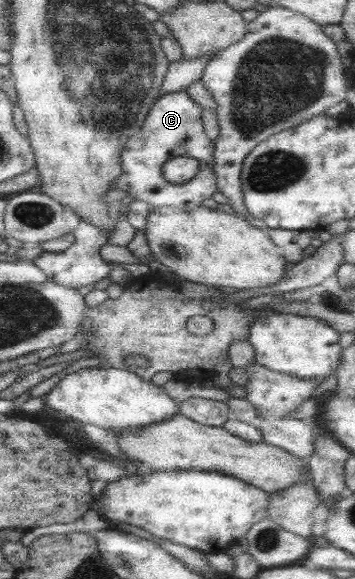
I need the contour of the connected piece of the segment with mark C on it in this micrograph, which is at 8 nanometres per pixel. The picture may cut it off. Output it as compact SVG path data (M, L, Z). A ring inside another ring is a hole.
M178 91L158 96L148 108L139 128L126 138L119 153L120 173L111 181L111 187L124 191L134 201L144 202L148 211L157 207L192 209L216 191L213 170L213 143L204 133L202 109L186 92ZM173 157L195 159L201 166L201 174L194 182L171 184L162 177L161 167Z

